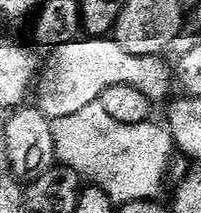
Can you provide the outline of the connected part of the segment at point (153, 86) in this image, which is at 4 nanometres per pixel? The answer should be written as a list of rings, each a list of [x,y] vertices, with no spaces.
[[[76,38],[68,44],[54,45],[50,52],[51,57],[42,61],[33,96],[39,99],[37,107],[51,121],[76,114],[98,101],[109,86],[137,86],[153,102],[165,99],[171,92],[171,84],[173,88],[173,68],[163,61],[162,55],[138,56],[122,48],[113,38]]]

